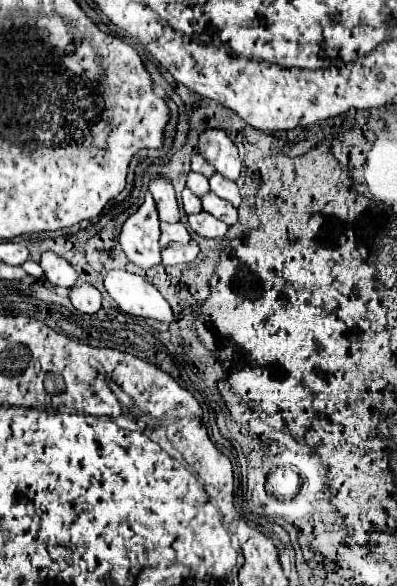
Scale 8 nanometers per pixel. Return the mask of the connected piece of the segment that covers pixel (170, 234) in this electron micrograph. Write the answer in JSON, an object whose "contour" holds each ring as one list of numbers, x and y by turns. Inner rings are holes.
{"contour":[[161,223,161,247,165,249,165,247,169,247,171,243,189,243,191,241,191,237,189,237,189,233,187,233,187,229,183,227,183,223,177,223,177,225,173,225,173,223]]}

